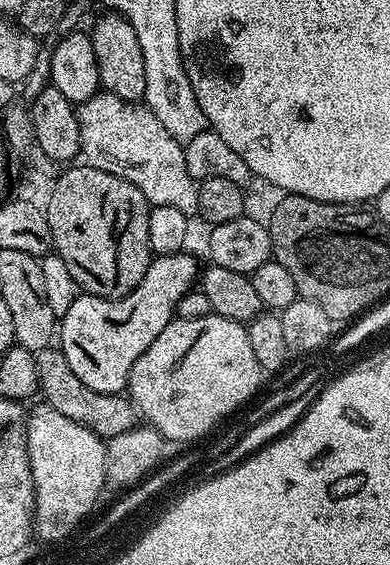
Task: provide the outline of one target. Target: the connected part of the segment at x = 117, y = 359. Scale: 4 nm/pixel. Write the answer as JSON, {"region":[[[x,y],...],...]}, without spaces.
{"region":[[[186,253],[151,257],[148,272],[144,272],[144,280],[140,280],[140,284],[136,284],[136,288],[122,298],[97,298],[95,294],[82,292],[76,300],[72,300],[72,308],[68,308],[68,312],[64,312],[60,319],[60,348],[68,360],[68,368],[72,368],[72,372],[76,372],[76,376],[80,376],[80,380],[92,388],[92,392],[122,394],[126,390],[126,377],[132,372],[132,364],[140,360],[148,344],[152,344],[152,340],[164,332],[166,325],[174,321],[174,309],[180,302],[180,296],[195,289],[200,278],[200,265],[192,255]]]}

